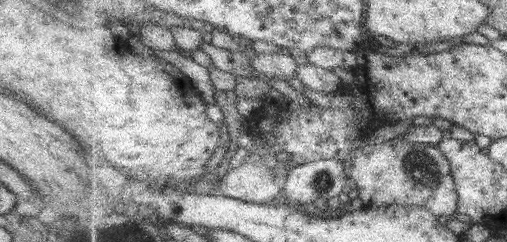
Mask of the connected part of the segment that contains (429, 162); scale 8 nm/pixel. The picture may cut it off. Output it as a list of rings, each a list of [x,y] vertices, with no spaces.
[[[389,139],[383,143],[364,145],[344,160],[348,176],[355,181],[364,206],[420,206],[447,219],[458,210],[460,201],[452,166],[439,146]]]

